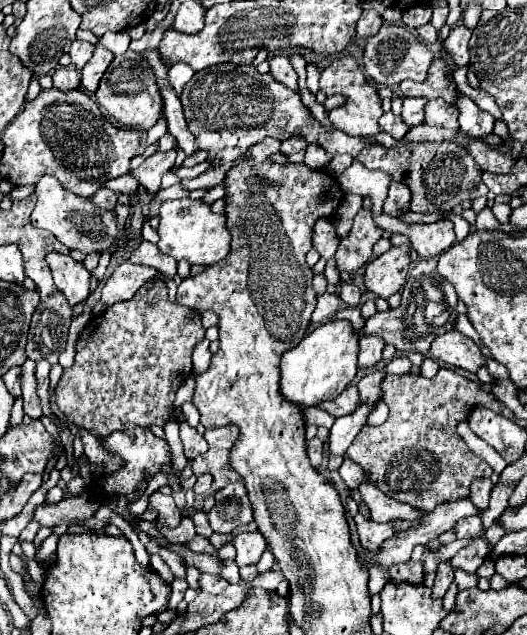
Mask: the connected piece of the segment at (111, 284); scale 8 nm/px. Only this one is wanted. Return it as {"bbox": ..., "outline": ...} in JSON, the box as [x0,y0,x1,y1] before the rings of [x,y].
{"bbox":[101,262,177,306],"outline":[[[123,262],[115,268],[115,272],[105,280],[101,290],[101,300],[111,306],[121,300],[131,300],[133,294],[151,278],[163,278],[167,282],[169,298],[176,303],[177,284],[171,278],[165,278],[161,272],[157,272],[151,266],[139,266],[131,262]]]}

